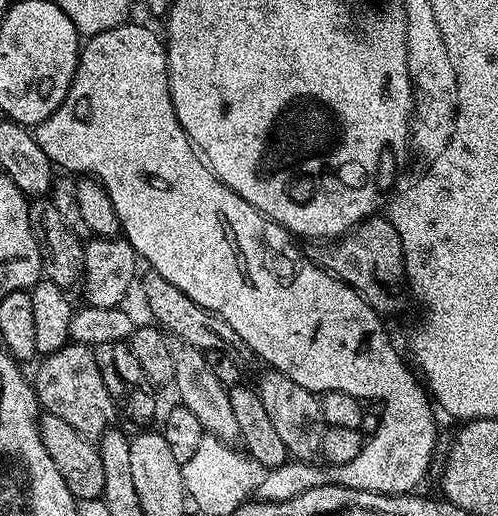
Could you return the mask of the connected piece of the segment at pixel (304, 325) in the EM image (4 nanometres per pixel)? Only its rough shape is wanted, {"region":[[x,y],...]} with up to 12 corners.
{"region":[[82,42],[34,126],[137,257],[310,393],[380,401],[349,463],[418,490],[436,410],[357,290],[208,169],[167,46]]}

